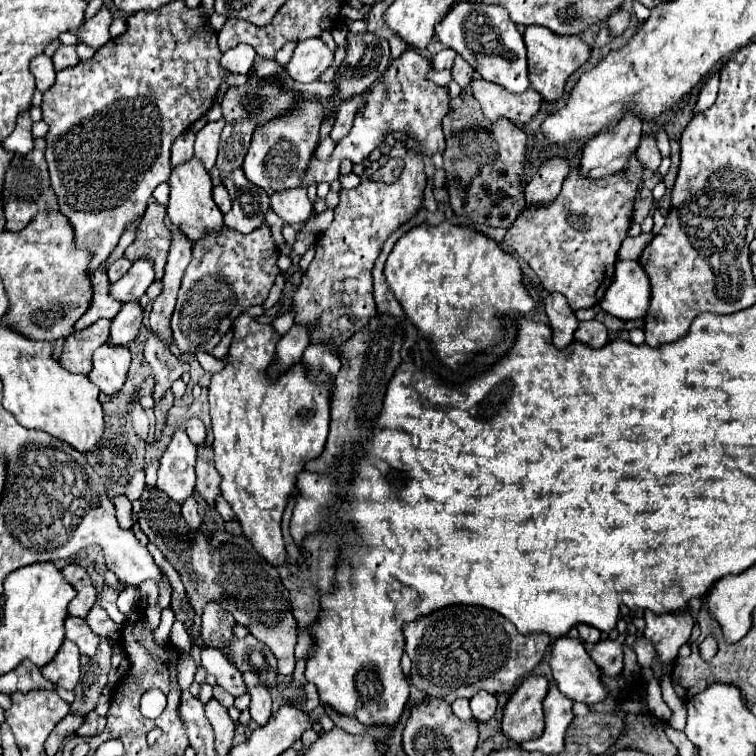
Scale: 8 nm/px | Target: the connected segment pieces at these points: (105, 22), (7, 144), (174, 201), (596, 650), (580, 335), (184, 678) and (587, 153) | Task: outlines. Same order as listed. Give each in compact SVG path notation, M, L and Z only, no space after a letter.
M101 7L97 11L95 17L91 17L89 21L85 21L81 27L79 27L79 41L93 47L93 49L101 49L109 39L109 25L113 21L113 13L109 7Z
M21 111L19 113L19 119L17 119L17 125L13 129L13 133L3 141L3 147L7 151L13 151L13 153L29 153L31 147L33 147L33 135L31 135L31 117L29 117L29 111Z
M189 159L177 167L171 169L171 177L169 177L169 205L167 205L167 215L169 219L191 239L197 241L201 239L205 233L213 231L217 233L223 227L223 213L219 211L219 207L215 205L213 197L211 197L211 177L209 171L197 163L197 159Z
M619 635L617 639L607 639L599 641L591 649L591 659L595 659L595 665L601 667L603 675L619 675L623 671L623 637Z
M593 319L593 321L583 321L579 323L579 329L575 333L575 341L585 343L589 347L603 347L607 343L607 329L601 321Z
M185 655L179 659L179 685L181 689L189 689L193 683L193 675L195 675L195 661L191 655Z
M627 115L615 131L603 131L603 135L595 135L591 143L585 145L581 157L583 175L597 179L603 175L611 175L623 169L629 161L629 155L637 149L641 139L643 121Z

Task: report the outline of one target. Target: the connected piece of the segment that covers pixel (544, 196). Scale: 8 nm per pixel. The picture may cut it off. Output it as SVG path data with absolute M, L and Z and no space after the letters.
M553 155L547 157L539 171L533 175L529 185L525 187L525 199L529 205L533 203L549 203L559 195L561 183L569 173L569 157L567 155Z

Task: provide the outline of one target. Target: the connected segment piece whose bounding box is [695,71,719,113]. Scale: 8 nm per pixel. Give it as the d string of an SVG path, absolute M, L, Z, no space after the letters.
M715 71L709 81L705 83L705 87L701 89L699 93L699 101L697 101L697 107L695 107L695 113L711 107L715 103L715 97L717 97L717 85L719 85L719 71Z

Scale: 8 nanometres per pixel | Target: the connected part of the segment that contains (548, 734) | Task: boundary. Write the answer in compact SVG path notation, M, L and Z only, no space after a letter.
M553 683L549 687L549 693L543 701L543 709L545 709L545 731L541 737L533 739L533 741L525 741L521 743L523 749L527 751L543 751L543 753L559 753L563 751L565 745L565 731L573 719L573 701L567 699L557 685Z

